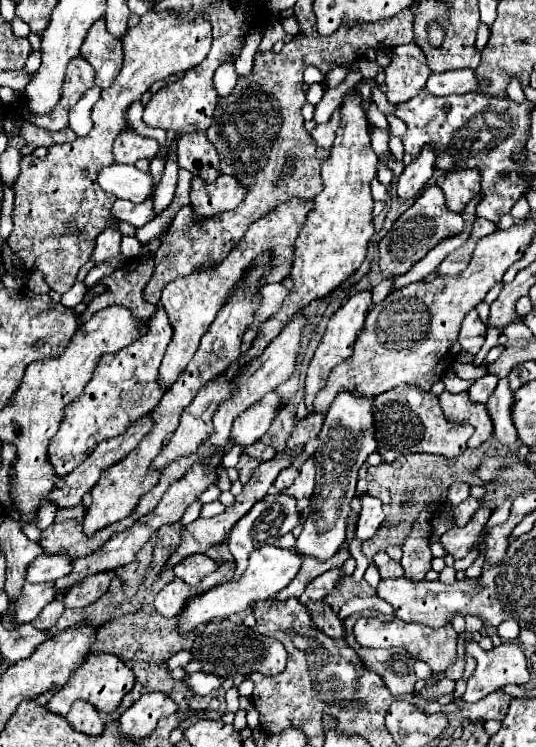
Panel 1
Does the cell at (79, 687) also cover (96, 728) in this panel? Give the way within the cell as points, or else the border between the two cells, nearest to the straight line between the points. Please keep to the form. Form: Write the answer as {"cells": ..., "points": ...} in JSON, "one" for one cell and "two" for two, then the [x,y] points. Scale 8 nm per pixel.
{"cells":"two","points":[[65,717],[69,713],[71,706],[77,700],[87,701],[90,705],[93,705],[99,712],[101,712]]}

